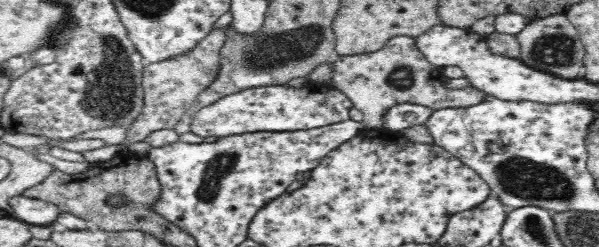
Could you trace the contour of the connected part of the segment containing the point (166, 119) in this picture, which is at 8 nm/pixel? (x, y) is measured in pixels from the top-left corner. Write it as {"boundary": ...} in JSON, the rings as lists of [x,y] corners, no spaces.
{"boundary":[[[227,27],[212,29],[191,51],[171,56],[159,63],[146,63],[141,80],[144,104],[135,122],[127,127],[126,144],[141,142],[156,130],[175,128],[186,109],[216,78],[221,63],[219,52],[226,31]]]}

